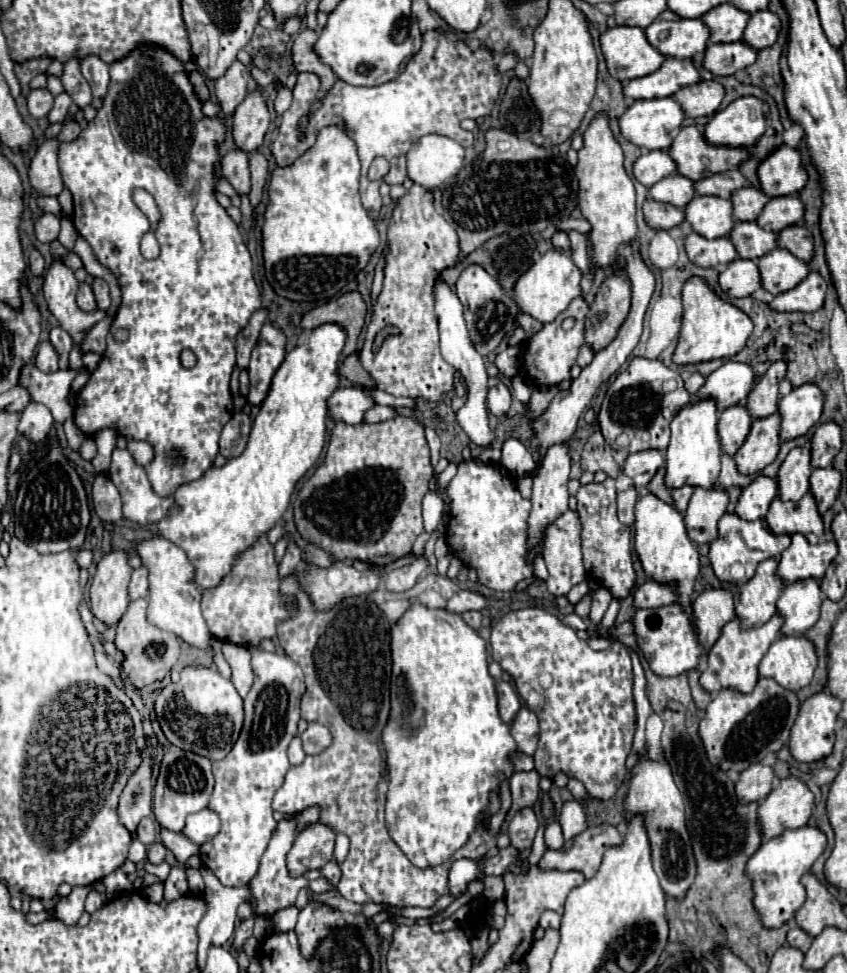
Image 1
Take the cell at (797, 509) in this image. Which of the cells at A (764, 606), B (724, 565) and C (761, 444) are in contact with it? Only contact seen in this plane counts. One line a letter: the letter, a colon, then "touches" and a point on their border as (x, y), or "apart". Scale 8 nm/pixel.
A: apart
B: touches (771, 530)
C: apart

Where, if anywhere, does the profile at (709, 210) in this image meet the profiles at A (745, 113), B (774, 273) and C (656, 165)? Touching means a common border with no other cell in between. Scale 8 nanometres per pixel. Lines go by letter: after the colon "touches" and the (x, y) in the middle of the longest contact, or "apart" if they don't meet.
A: apart
B: apart
C: apart

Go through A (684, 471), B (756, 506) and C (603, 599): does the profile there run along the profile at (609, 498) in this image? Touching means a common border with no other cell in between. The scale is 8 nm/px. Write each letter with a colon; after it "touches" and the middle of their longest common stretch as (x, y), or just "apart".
A: apart
B: apart
C: touches (607, 590)

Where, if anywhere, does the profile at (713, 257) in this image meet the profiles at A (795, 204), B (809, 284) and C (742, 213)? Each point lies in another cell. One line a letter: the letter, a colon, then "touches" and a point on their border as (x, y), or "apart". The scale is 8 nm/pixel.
A: apart
B: apart
C: apart

